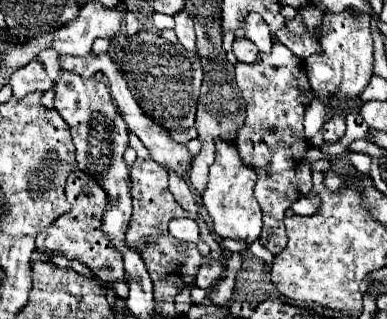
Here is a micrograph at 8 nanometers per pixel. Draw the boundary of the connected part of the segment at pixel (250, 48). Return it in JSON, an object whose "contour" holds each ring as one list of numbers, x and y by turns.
{"contour":[[240,37,234,41,234,47,232,47,234,55,238,57,238,61,244,61,244,63,254,63,254,59,258,59,258,47,246,39,246,37]]}

